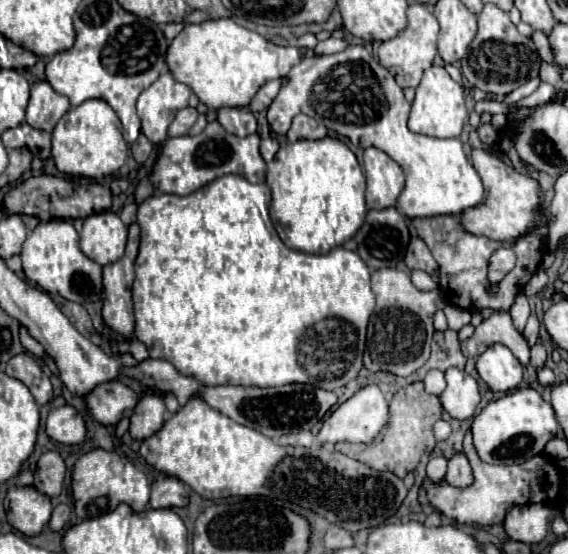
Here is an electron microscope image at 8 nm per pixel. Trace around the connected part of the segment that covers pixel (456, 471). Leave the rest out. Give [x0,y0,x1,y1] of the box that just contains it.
[444,454,474,488]

